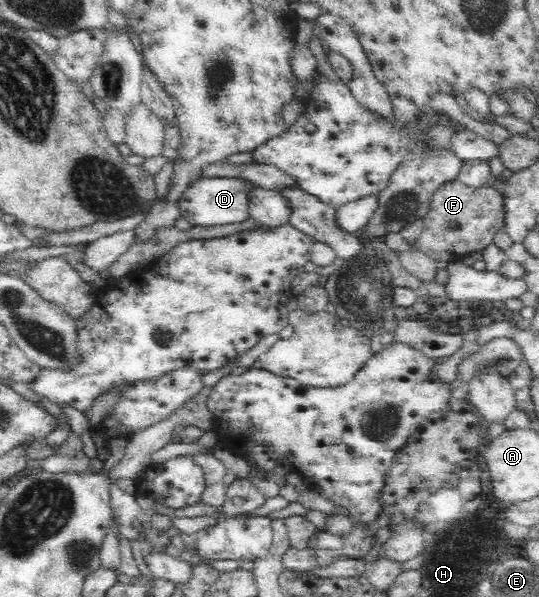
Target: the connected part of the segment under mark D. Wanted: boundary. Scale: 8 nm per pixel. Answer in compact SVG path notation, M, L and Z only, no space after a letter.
M244 176L205 177L191 182L181 192L177 200L177 207L181 219L189 221L193 226L225 226L225 224L241 224L250 218L249 197L257 186Z

